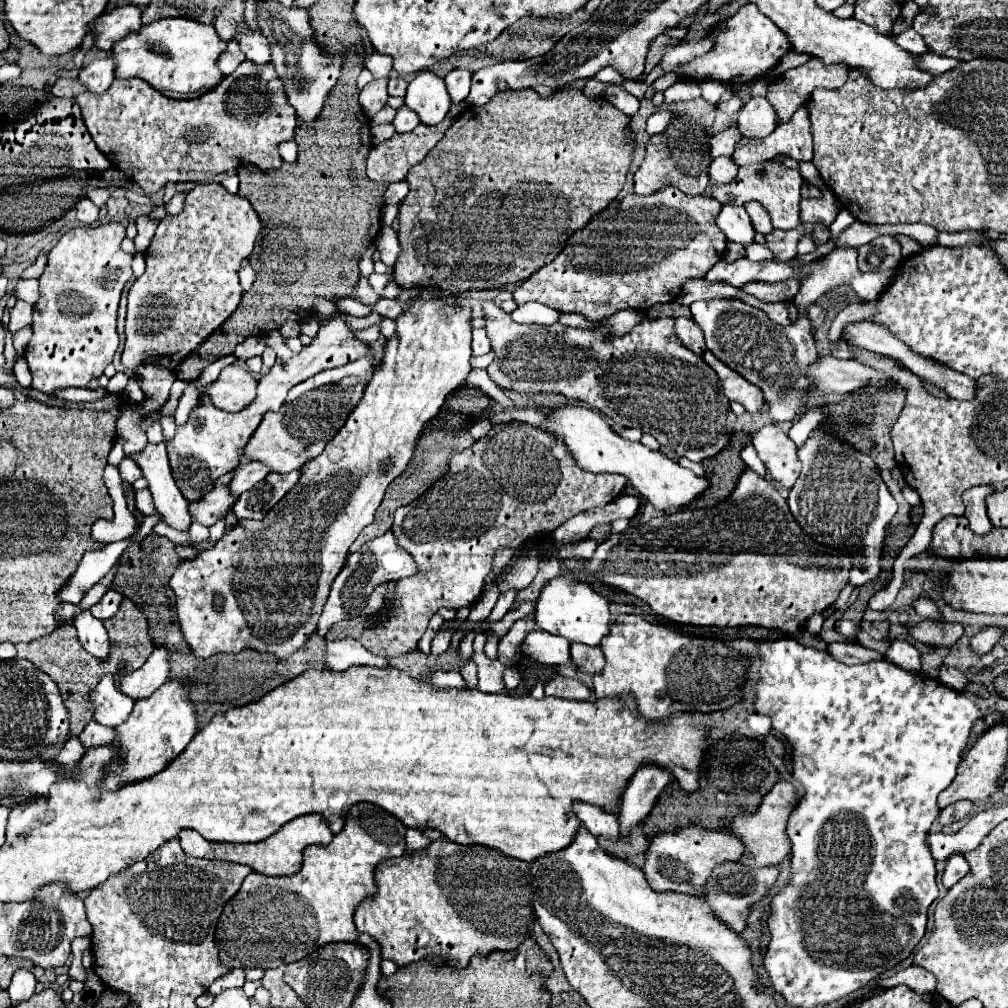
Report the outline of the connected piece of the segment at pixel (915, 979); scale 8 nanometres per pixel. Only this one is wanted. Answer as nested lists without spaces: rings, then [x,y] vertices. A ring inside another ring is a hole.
[[[910,965],[902,971],[898,971],[894,977],[890,979],[882,979],[878,981],[880,987],[896,987],[896,985],[908,985],[912,991],[916,993],[934,993],[934,987],[936,987],[936,981],[934,981],[934,975],[924,971],[922,967],[918,965]]]

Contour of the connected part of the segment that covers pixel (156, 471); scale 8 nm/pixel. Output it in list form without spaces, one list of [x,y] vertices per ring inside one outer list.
[[[146,443],[140,453],[132,455],[132,461],[140,467],[142,477],[148,481],[156,509],[160,511],[160,515],[164,515],[164,523],[178,531],[186,531],[192,523],[188,515],[188,501],[184,501],[184,495],[176,487],[170,473],[166,445]]]

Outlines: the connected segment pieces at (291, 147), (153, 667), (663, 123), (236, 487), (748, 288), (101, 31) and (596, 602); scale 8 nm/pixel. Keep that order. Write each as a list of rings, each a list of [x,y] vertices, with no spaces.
[[[284,141],[280,145],[280,155],[282,155],[284,161],[296,161],[296,153],[298,153],[296,141]]]
[[[164,645],[154,647],[154,651],[150,653],[150,657],[146,659],[146,663],[132,671],[130,675],[120,679],[120,691],[130,695],[134,701],[152,695],[152,691],[156,691],[158,687],[162,687],[168,679],[170,679],[170,651]]]
[[[656,111],[654,115],[650,115],[650,117],[648,117],[648,123],[646,123],[646,133],[648,133],[648,135],[662,133],[662,131],[668,127],[670,119],[672,119],[670,111]]]
[[[240,463],[232,471],[232,479],[226,487],[234,497],[240,497],[248,489],[252,489],[260,479],[264,479],[268,473],[270,473],[268,467],[264,467],[262,463]]]
[[[790,279],[790,281],[780,281],[780,283],[762,283],[762,281],[754,281],[754,283],[746,283],[740,289],[764,303],[776,303],[776,301],[792,301],[794,295],[798,293],[798,281]]]
[[[124,5],[124,7],[114,7],[96,17],[90,25],[90,33],[94,33],[94,45],[98,49],[110,51],[118,39],[122,39],[130,31],[138,31],[140,25],[142,25],[140,7]]]
[[[566,571],[564,575],[558,575],[554,579],[548,579],[540,591],[540,597],[536,601],[536,623],[538,629],[562,635],[570,643],[588,643],[588,645],[600,645],[602,637],[608,635],[610,627],[610,601],[608,597],[594,591],[590,583],[582,583],[578,579],[576,571]]]

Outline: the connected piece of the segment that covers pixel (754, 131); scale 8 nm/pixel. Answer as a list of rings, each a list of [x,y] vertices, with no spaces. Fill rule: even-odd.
[[[752,97],[738,115],[738,131],[750,139],[768,137],[778,125],[778,117],[764,97]]]

